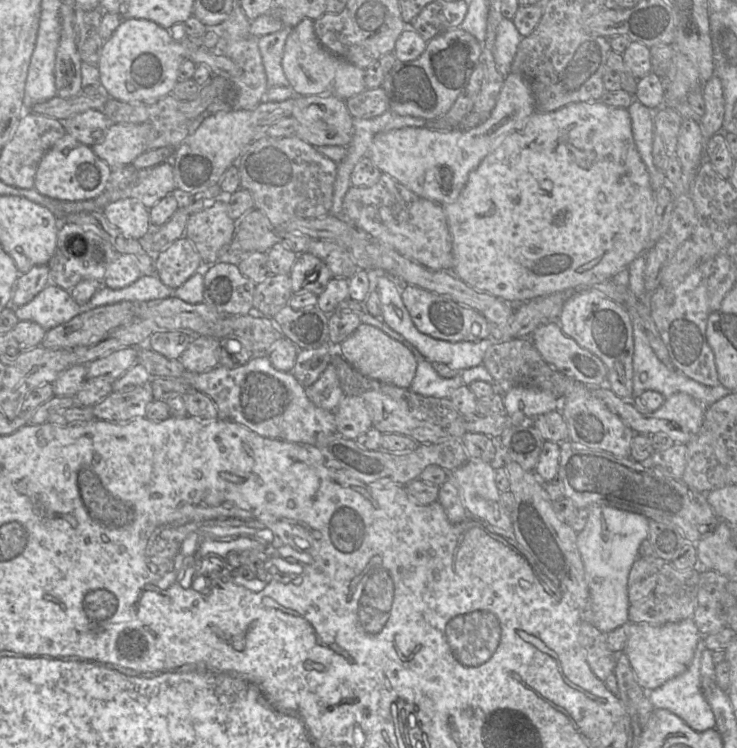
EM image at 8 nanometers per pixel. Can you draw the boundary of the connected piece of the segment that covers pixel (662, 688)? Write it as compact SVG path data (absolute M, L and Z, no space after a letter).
M700 639L694 657L686 671L667 680L655 689L645 690L646 695L655 708L667 709L676 714L697 732L702 732L709 728L716 728L714 713L701 690L700 666L702 653L705 649L704 641Z

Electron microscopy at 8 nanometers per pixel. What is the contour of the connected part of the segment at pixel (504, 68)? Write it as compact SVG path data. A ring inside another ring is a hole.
M503 18L497 28L494 59L498 71L505 77L511 73L511 64L521 40L513 21Z

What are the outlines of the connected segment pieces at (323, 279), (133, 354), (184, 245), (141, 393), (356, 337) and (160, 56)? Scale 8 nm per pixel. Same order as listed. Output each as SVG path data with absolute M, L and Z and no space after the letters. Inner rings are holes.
M309 252L298 254L289 273L293 294L313 293L320 295L333 278L328 266Z
M138 347L119 349L103 358L88 363L87 379L105 377L117 379L137 363Z
M186 237L175 240L154 256L154 274L172 290L202 269L201 257Z
M150 382L128 392L112 392L93 406L95 419L127 422L145 417L146 407L154 400Z
M365 323L337 346L337 352L362 375L401 388L410 388L417 370L413 352L380 329Z
M146 19L122 20L112 36L105 40L97 64L100 84L106 89L110 98L122 102L153 102L166 95L170 95L178 82L178 68L187 58L187 48L179 41L175 41L169 31L157 23Z

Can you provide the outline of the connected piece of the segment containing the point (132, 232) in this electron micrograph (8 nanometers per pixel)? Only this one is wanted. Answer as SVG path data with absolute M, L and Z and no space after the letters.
M124 198L107 204L102 214L126 237L140 239L152 227L149 209L136 198Z

